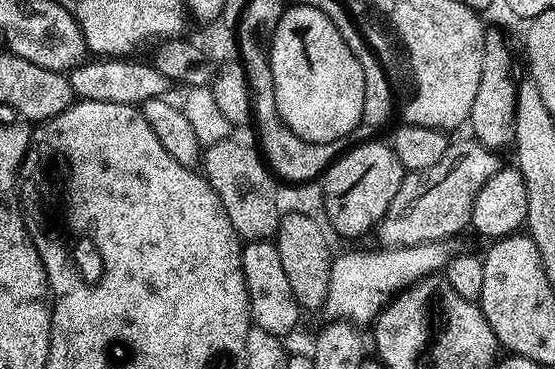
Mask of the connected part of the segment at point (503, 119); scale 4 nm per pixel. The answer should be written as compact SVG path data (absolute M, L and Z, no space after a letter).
M488 31L483 37L483 65L477 98L469 121L470 135L492 150L503 150L515 139L515 89L516 77L511 77L511 52L499 32Z

